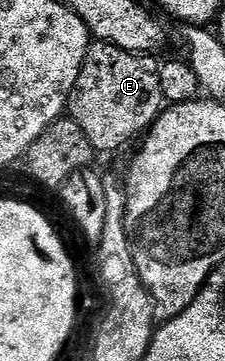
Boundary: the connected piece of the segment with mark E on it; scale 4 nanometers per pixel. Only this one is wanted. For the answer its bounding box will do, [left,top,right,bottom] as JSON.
[68,41,165,151]

